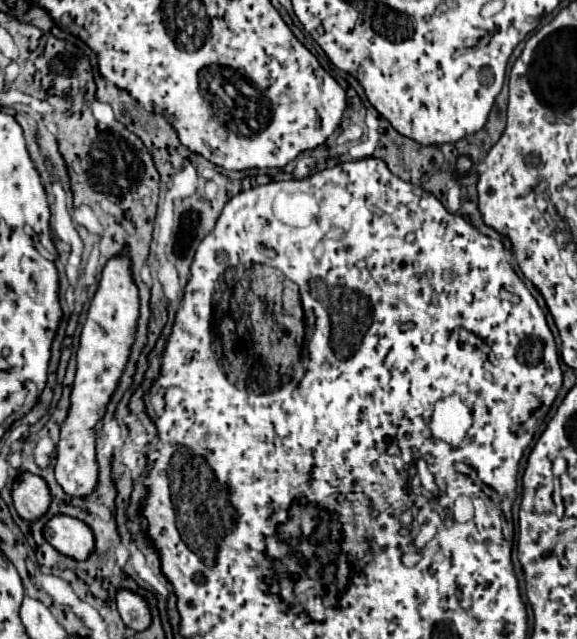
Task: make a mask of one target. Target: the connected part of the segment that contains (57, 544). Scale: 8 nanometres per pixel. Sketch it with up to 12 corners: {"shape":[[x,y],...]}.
{"shape":[[52,516],[44,538],[60,554],[86,560],[90,528],[72,516]]}

